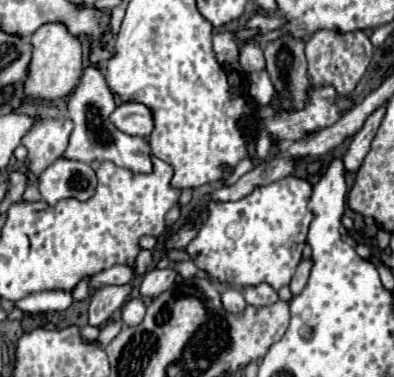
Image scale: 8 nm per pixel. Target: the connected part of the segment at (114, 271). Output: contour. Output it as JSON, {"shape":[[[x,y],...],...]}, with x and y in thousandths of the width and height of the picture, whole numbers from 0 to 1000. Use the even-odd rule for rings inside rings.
{"shape":[[[287,706],[277,716],[261,716],[231,737],[231,769],[251,769],[261,759],[307,759],[332,753],[343,743],[343,711],[338,706]]]}

